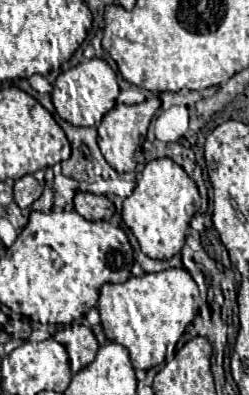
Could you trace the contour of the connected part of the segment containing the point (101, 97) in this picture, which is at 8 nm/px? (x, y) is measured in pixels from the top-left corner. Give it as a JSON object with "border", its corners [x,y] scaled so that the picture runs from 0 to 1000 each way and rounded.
{"border":[[[373,147],[237,187],[205,233],[205,253],[229,289],[293,319],[390,319],[406,299],[462,268],[470,243],[478,243],[470,187],[422,152],[398,147]]]}

